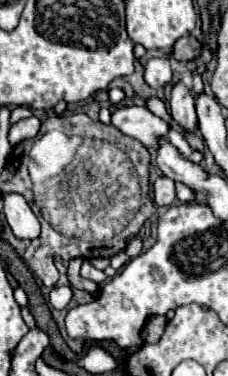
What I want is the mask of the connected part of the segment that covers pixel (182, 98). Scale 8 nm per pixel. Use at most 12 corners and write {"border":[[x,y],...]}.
{"border":[[189,87],[171,91],[171,117],[187,131],[197,131],[195,101]]}

